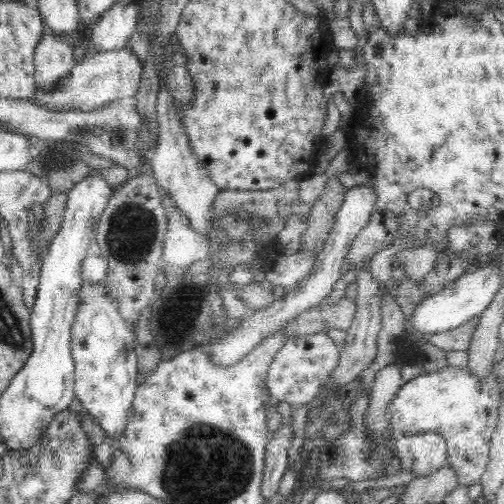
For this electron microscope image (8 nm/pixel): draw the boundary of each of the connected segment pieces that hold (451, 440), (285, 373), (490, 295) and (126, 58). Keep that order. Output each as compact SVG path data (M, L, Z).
M448 365L403 383L391 400L391 428L397 435L438 431L446 443L446 465L454 467L458 484L478 483L489 461L489 440L499 417L501 390L495 375L480 379L466 366Z
M324 331L308 336L290 337L284 348L272 359L267 372L267 387L273 400L290 405L308 405L328 382L331 370L337 365L340 348Z
M486 264L478 266L475 272L468 272L458 278L452 284L446 285L432 296L423 299L416 307L411 316L405 318L406 325L420 331L420 336L424 333L436 334L444 332L469 321L471 318L478 317L486 308L502 286L503 273L500 272L498 264Z
M114 49L109 51L93 51L77 63L65 75L58 88L49 92L36 90L32 94L32 101L56 111L82 110L91 111L97 107L107 105L109 102L118 101L120 98L135 96L138 92L143 67L134 51L127 49Z

